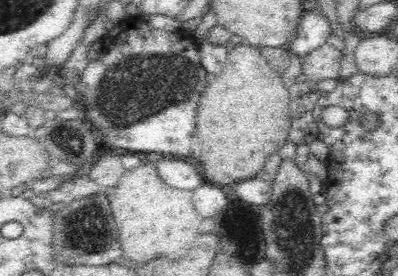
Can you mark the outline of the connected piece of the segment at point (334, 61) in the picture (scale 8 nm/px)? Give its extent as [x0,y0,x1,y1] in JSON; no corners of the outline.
[301,44,342,83]

